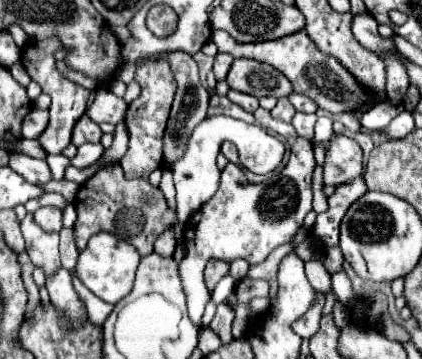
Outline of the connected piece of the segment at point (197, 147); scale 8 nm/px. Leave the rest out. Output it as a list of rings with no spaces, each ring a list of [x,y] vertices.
[[[215,115],[215,117],[207,117],[205,121],[201,121],[191,137],[187,139],[187,147],[181,155],[179,161],[175,161],[175,165],[171,167],[173,171],[173,179],[175,179],[175,189],[177,189],[177,221],[179,223],[187,223],[193,213],[197,213],[201,209],[201,205],[205,201],[209,201],[209,197],[213,197],[213,193],[219,189],[219,169],[217,169],[217,155],[221,149],[223,141],[231,141],[237,149],[239,149],[239,159],[241,165],[245,169],[249,169],[251,173],[271,173],[283,157],[283,143],[267,133],[265,129],[257,127],[257,125],[247,125],[239,119],[233,117],[225,117],[225,115]]]

